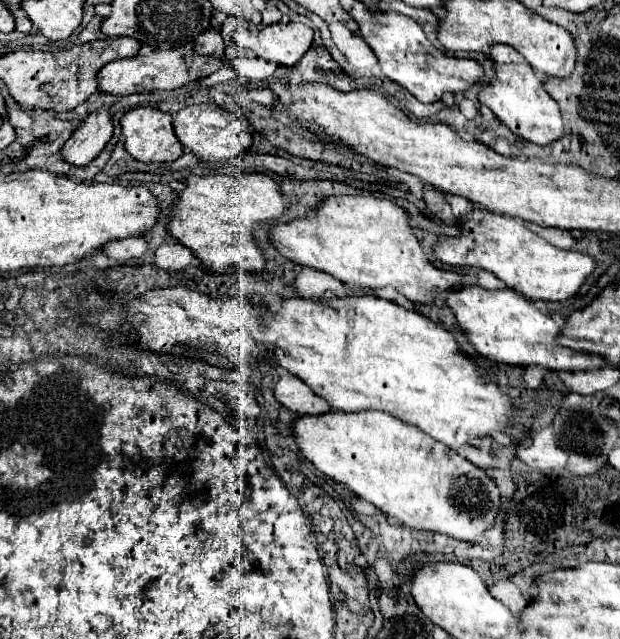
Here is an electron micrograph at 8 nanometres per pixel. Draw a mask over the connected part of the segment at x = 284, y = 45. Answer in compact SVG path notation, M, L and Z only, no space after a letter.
M274 23L256 33L240 27L234 33L238 45L252 49L262 59L282 67L296 65L312 47L312 37L314 31L304 23Z

